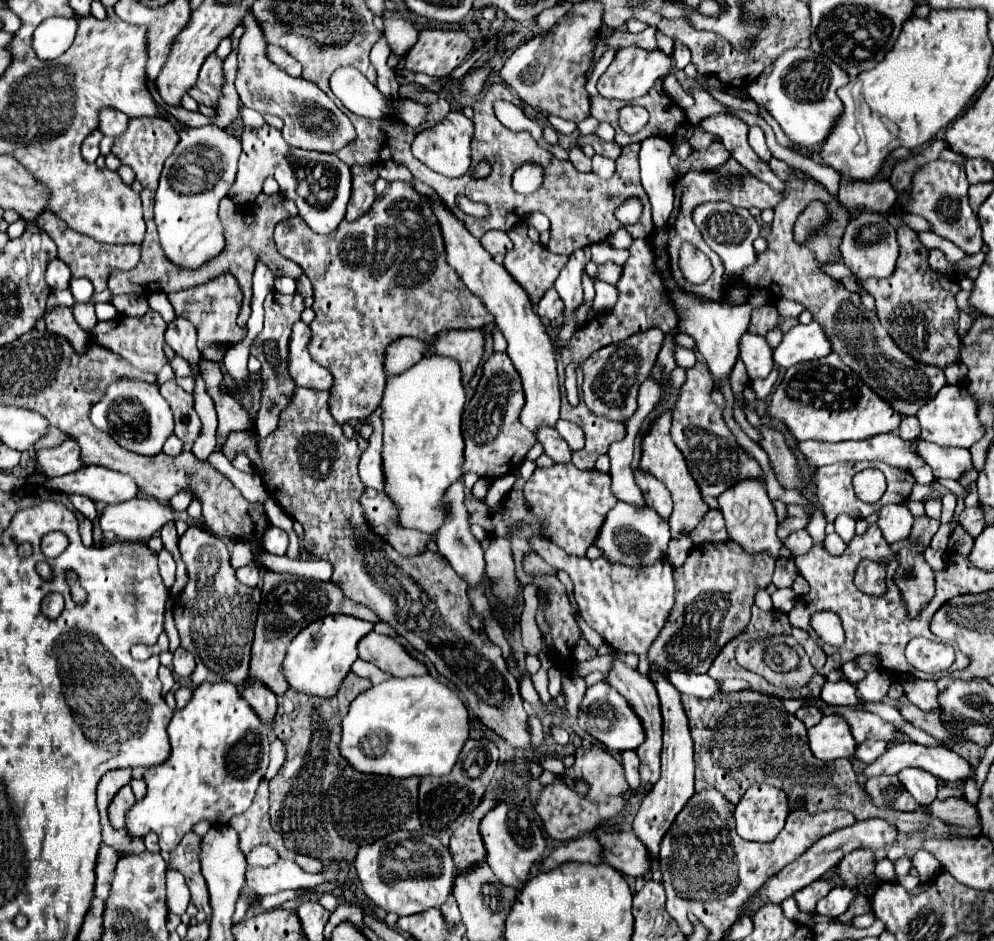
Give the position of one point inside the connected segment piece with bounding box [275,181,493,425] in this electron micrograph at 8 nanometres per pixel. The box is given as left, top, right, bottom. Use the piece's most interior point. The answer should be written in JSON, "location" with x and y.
{"location":[384,276]}

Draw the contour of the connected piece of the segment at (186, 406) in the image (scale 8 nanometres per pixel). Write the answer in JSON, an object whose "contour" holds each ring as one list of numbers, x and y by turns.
{"contour":[[175,381,163,383,161,395,171,405,171,411,175,417,175,435,183,443,187,443,187,441,193,443,201,433,201,421,199,421,195,407,193,407,193,395,185,393]]}

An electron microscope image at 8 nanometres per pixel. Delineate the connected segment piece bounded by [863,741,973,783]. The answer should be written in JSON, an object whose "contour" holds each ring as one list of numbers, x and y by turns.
{"contour":[[899,741,899,743,893,743,887,747,885,755,881,755,881,759,877,759,877,763,871,763,863,769,863,777,869,779,869,777,877,777,877,775,895,775,899,773,901,769,905,767,919,767,919,769,925,769,929,773,933,773,937,779,941,781,963,781,967,777,971,777,971,767,969,763,959,757,955,751,939,745,939,747,925,747,925,745,919,745,919,743,913,743,913,741]]}

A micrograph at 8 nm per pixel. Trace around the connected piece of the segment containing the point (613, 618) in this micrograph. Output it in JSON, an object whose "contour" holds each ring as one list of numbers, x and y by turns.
{"contour":[[531,539,529,543,551,567,569,573,575,585,575,599,587,625,605,637,607,643,613,643,617,651,635,653,639,657,641,673,647,673,649,645,661,633,675,603,673,565,667,559,657,559,657,563,649,567,629,567,623,563,609,563,603,557,593,561,579,559,543,539]]}

